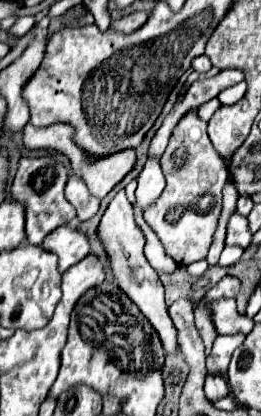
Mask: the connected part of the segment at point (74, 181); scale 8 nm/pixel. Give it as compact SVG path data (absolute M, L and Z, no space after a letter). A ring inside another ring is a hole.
M71 176L67 186L65 186L65 198L73 204L73 208L77 210L77 218L79 222L85 222L89 218L93 218L99 210L99 204L101 200L95 198L87 186L81 182L81 178L77 176Z

